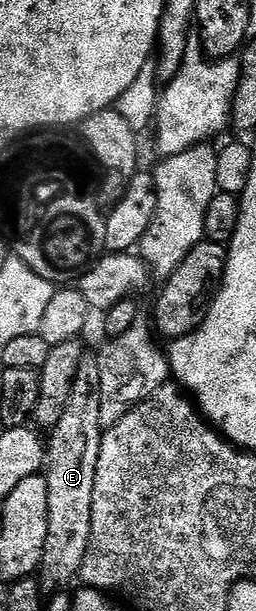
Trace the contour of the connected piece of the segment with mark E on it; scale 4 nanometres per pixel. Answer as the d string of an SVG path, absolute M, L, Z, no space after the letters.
M82 354L75 382L59 425L47 435L43 474L47 481L47 545L39 572L42 592L57 591L81 574L91 537L91 501L95 497L95 469L103 426L100 421L99 363L96 354Z

